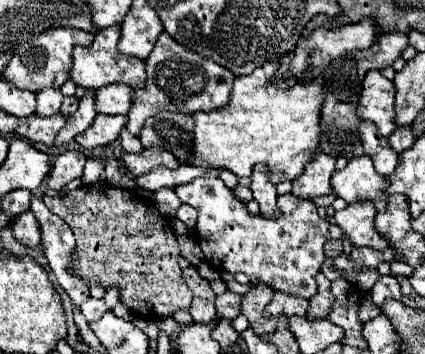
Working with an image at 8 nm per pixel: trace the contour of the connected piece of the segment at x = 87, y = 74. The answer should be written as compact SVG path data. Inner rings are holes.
M107 27L105 31L99 31L95 35L95 41L89 47L75 47L73 49L73 71L71 71L71 81L81 87L97 89L103 85L113 85L113 83L125 83L133 89L145 87L145 61L143 59L133 59L131 55L121 55L117 51L117 41L119 41L119 31L121 27Z

